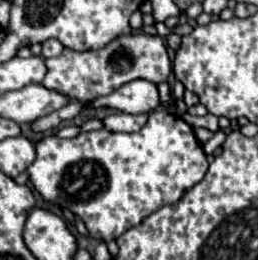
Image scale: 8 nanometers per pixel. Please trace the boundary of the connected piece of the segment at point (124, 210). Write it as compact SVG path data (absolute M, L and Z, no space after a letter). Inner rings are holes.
M154 110L150 112L144 128L134 134L110 132L102 128L94 132L82 132L70 140L62 140L58 136L42 138L36 144L36 160L28 168L28 176L46 202L58 208L68 208L72 214L80 216L94 240L110 242L124 234L128 228L140 224L158 208L176 202L184 190L192 188L204 178L206 170L208 160L194 136L194 130L180 116Z

